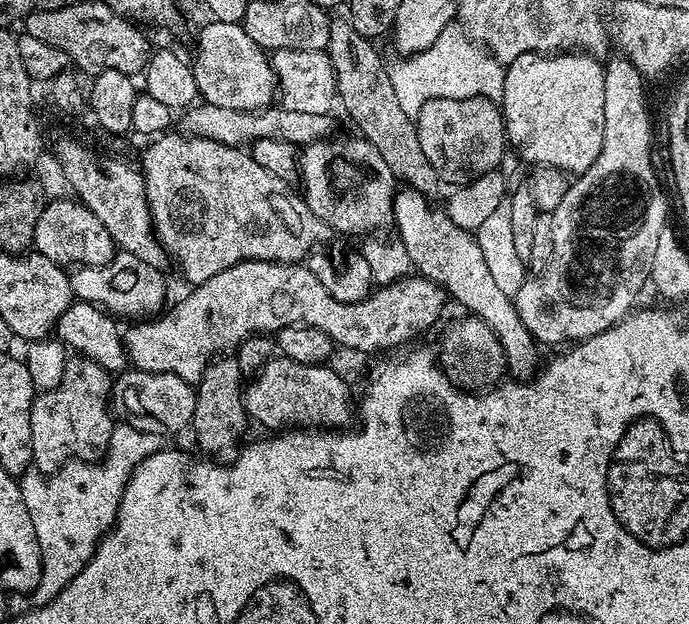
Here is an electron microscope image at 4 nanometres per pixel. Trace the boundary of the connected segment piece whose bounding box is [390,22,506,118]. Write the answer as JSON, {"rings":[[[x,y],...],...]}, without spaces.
{"rings":[[[453,22],[438,34],[434,46],[401,59],[401,64],[391,65],[390,73],[399,106],[408,116],[415,118],[422,106],[436,98],[465,100],[483,96],[493,102],[504,94],[505,65],[497,60],[487,48],[476,43],[459,23]]]}

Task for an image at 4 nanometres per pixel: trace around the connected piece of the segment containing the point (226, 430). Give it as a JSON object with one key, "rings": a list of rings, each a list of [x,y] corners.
{"rings":[[[235,355],[218,356],[208,364],[203,376],[196,385],[196,404],[194,418],[190,425],[199,446],[213,459],[230,462],[239,451],[240,440],[248,423],[248,415],[243,398],[244,373],[238,366]]]}

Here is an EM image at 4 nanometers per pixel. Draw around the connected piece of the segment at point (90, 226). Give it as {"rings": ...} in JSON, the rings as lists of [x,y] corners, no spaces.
{"rings":[[[76,198],[52,200],[41,207],[32,239],[35,251],[41,252],[50,262],[61,266],[91,266],[109,264],[118,247],[106,227],[86,205]]]}

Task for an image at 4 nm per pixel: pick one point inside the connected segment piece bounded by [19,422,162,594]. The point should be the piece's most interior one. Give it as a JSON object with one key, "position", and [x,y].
{"position":[71,509]}

